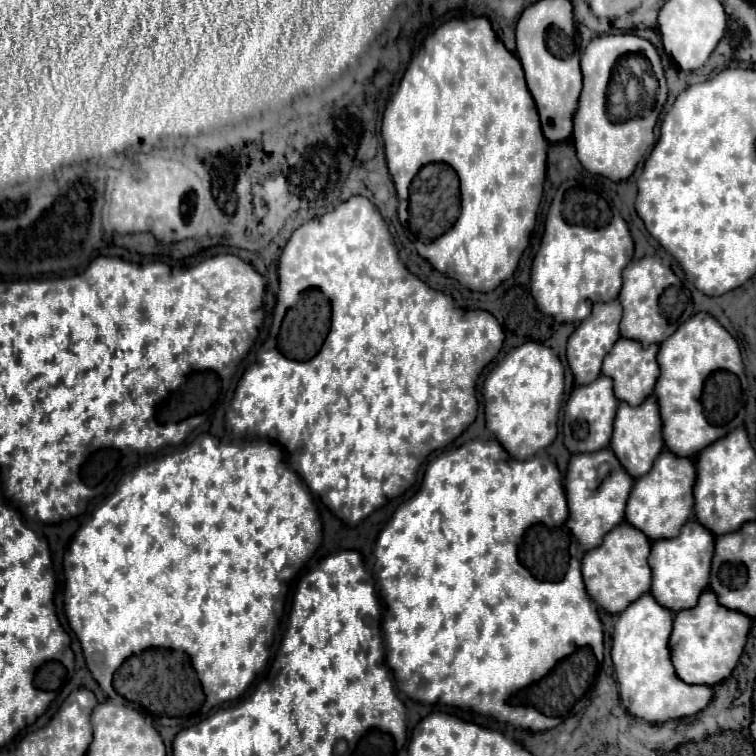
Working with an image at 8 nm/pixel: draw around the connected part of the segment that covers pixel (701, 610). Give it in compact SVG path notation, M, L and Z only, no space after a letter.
M709 589L703 591L697 607L679 611L673 621L669 649L671 649L671 663L677 675L685 683L709 685L709 687L727 679L735 669L739 655L743 651L749 633L749 623L751 619L743 617L743 613L735 613L731 609L721 607L717 603L715 593L711 593Z

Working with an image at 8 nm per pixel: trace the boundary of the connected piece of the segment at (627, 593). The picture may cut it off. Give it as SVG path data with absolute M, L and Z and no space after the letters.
M619 523L611 533L607 533L607 537L599 547L585 553L581 573L587 593L597 603L599 609L611 615L619 615L641 595L649 593L651 589L651 569L647 565L649 551L651 541L641 531L633 529L629 523Z

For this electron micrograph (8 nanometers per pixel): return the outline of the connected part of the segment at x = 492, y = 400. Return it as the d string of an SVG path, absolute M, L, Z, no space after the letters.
M525 343L511 349L485 377L485 427L517 461L525 461L553 443L557 435L557 415L563 401L563 377L565 373L559 357L539 343Z

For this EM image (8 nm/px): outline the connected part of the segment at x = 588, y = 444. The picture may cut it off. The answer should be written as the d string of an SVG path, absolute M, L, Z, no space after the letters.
M599 375L591 385L577 387L565 405L565 415L563 415L563 443L565 443L565 447L573 455L605 449L609 445L611 433L613 433L613 419L615 419L617 405L619 405L619 401L613 395L613 383L605 375Z

